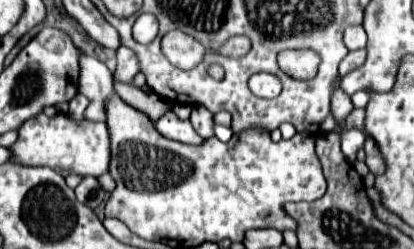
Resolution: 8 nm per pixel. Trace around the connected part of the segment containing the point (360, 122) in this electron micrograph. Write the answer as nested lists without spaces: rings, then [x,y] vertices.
[[[354,109],[345,119],[343,123],[343,129],[347,129],[347,127],[355,127],[359,130],[361,130],[365,137],[369,137],[367,133],[365,133],[364,128],[364,120],[365,120],[365,109]]]

